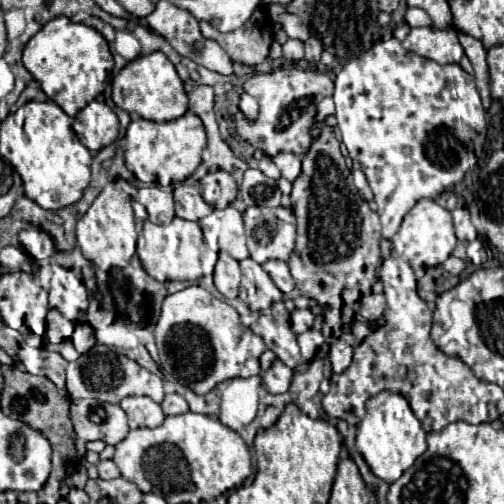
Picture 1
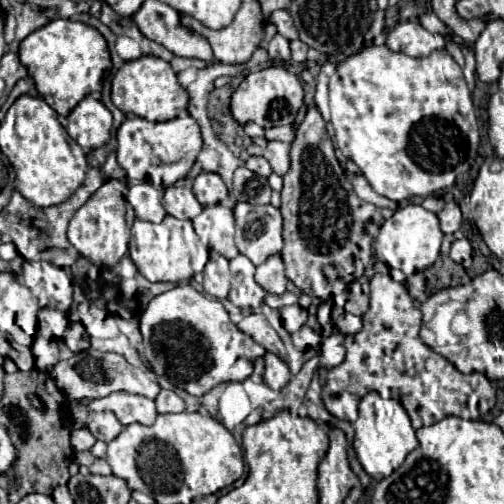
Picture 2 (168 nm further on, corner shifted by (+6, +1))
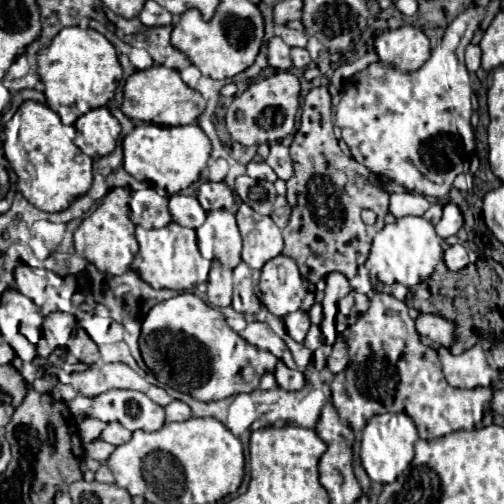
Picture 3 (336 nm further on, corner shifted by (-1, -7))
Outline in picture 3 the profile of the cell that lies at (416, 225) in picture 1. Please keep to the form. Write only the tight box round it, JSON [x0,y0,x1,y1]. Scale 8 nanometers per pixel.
[368,216,442,286]

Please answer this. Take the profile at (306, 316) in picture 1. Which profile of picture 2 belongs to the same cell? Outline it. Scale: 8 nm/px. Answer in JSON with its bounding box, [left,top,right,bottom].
[281,304,307,332]

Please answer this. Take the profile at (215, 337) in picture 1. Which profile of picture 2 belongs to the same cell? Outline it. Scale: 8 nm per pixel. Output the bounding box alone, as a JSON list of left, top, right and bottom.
[139,284,265,396]

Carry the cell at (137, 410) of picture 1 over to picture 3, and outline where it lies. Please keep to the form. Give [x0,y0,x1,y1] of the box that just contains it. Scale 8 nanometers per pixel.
[68,390,164,432]

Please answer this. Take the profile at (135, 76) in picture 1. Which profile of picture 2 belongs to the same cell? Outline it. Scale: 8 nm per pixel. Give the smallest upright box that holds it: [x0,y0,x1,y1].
[111,56,189,122]

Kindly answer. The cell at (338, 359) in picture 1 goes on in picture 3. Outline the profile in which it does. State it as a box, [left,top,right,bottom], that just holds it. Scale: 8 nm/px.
[326,340,350,374]

